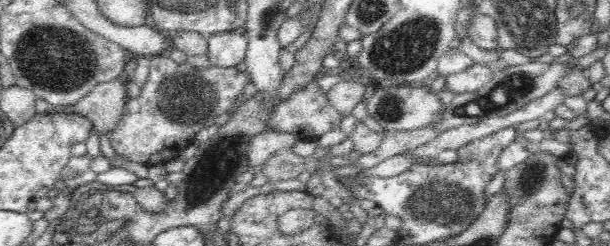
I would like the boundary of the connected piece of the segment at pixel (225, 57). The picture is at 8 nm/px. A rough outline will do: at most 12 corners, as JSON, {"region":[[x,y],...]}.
{"region":[[242,30],[213,34],[208,61],[235,68],[245,62]]}

